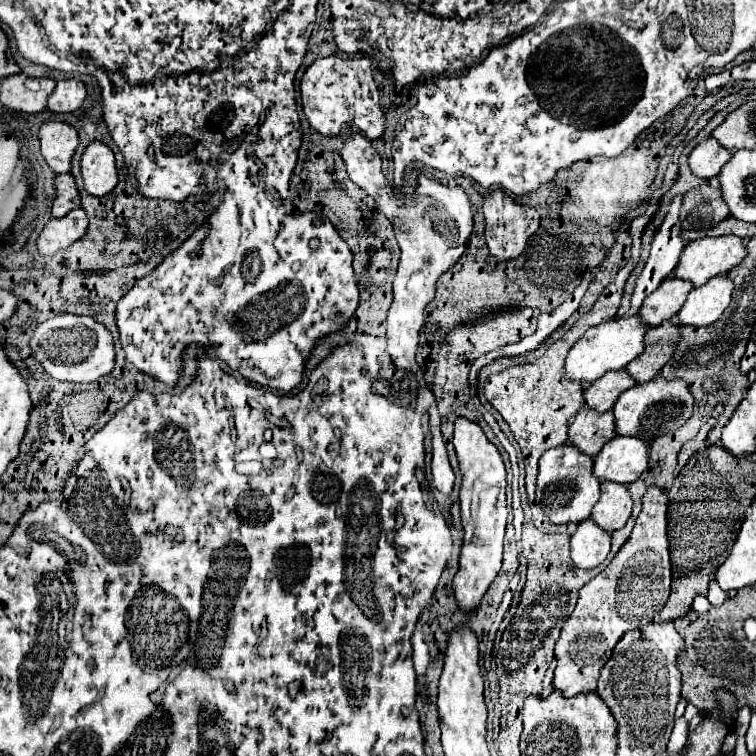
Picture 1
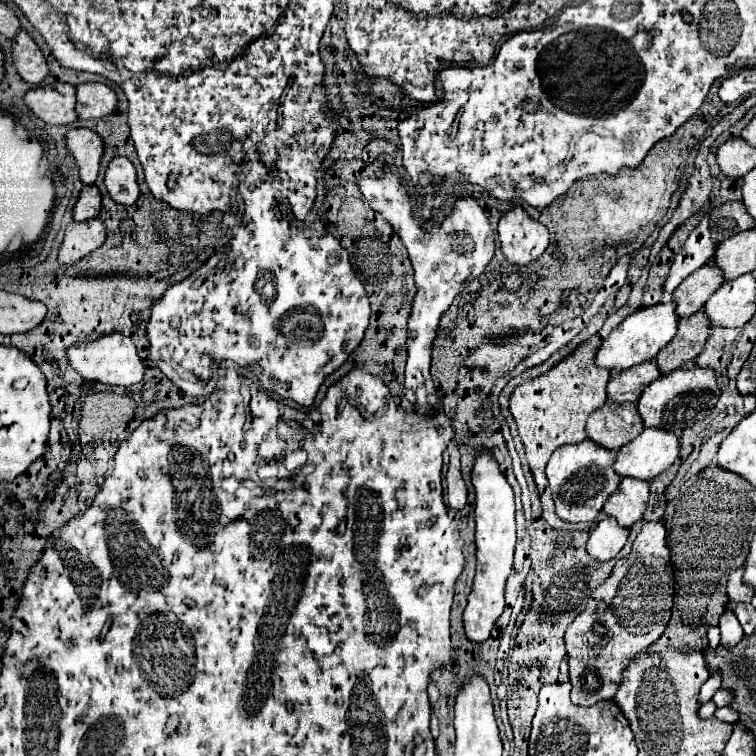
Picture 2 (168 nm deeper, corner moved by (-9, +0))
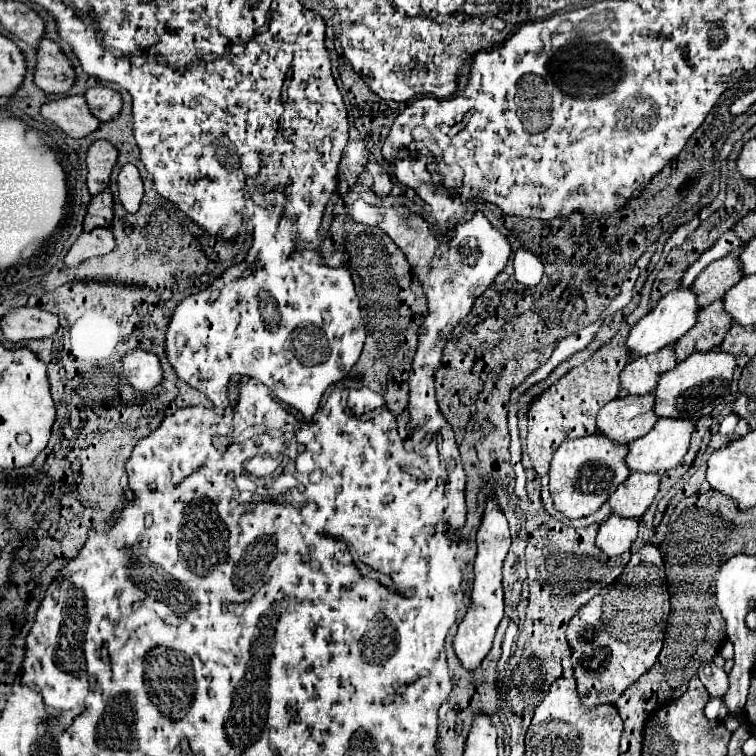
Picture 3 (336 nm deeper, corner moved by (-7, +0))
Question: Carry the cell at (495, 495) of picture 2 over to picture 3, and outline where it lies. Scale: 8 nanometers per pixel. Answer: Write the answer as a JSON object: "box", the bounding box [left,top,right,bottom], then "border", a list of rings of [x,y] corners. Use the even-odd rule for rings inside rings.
{"box":[453,496,511,670],"border":[[[489,496],[485,502],[485,514],[481,520],[481,526],[477,530],[477,558],[475,558],[475,582],[471,592],[471,606],[463,616],[463,622],[459,624],[459,630],[453,640],[455,654],[459,656],[461,664],[469,670],[477,668],[485,654],[489,652],[493,644],[495,630],[503,618],[503,584],[501,584],[501,570],[505,556],[511,548],[511,534],[507,516],[503,514],[499,502],[495,496]]]}

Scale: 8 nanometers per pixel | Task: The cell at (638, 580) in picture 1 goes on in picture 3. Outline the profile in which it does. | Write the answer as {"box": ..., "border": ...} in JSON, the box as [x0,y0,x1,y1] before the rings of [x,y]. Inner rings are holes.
{"box":[567,542,669,706],"border":[[[647,542],[631,556],[623,574],[581,606],[569,620],[567,642],[573,650],[571,662],[583,706],[615,704],[623,690],[655,664],[663,646],[667,616],[669,588],[663,556],[659,546]]]}

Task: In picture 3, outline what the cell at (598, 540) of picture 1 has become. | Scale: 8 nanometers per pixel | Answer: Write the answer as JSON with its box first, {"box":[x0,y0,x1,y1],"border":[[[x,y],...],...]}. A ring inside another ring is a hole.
{"box":[597,514,639,556],"border":[[[611,514],[605,522],[601,522],[597,532],[597,548],[607,556],[623,554],[637,538],[639,522],[633,518],[619,518]]]}

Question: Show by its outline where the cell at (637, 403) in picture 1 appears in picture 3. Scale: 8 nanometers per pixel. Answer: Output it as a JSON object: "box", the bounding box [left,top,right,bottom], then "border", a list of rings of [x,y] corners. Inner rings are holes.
{"box":[655,350,735,422],"border":[[[721,350],[695,352],[687,360],[679,362],[673,370],[659,376],[655,386],[655,414],[659,418],[681,418],[697,422],[701,416],[709,414],[715,406],[723,404],[731,388],[731,376],[735,368],[735,358]]]}

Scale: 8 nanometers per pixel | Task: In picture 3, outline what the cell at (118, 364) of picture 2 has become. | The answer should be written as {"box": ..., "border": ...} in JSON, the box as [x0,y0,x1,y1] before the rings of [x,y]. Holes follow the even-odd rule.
{"box":[121,350,161,392],"border":[[[131,350],[121,358],[125,380],[139,392],[147,392],[161,382],[161,366],[155,354],[145,350]]]}

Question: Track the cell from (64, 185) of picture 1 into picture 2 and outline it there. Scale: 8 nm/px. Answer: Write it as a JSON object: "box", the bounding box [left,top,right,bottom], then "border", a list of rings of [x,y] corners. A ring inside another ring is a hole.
{"box":[73,186,101,222],"border":[[[85,186],[81,190],[81,196],[75,204],[75,212],[73,212],[73,220],[75,222],[85,222],[91,218],[97,218],[101,212],[101,194],[97,186]]]}

